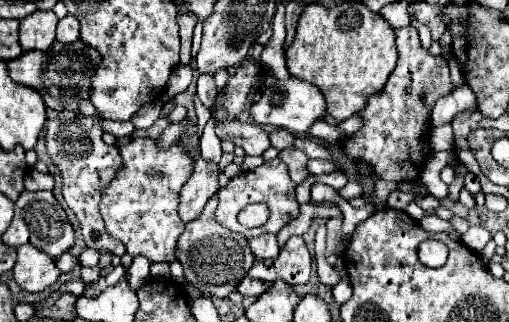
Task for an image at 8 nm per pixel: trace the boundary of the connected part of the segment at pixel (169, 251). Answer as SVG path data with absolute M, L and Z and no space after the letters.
M149 138L131 140L121 146L119 152L123 168L115 172L115 180L103 190L99 204L107 234L123 242L131 256L143 254L151 262L173 262L177 238L185 228L177 214L179 190L191 176L193 160L177 144L169 150L161 150L155 146L155 140Z

